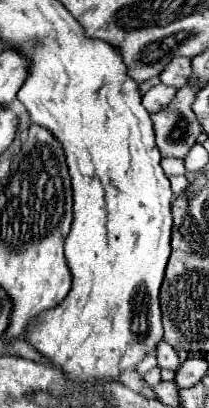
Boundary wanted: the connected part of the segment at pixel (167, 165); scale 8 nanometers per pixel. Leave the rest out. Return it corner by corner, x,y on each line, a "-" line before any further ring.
163,157
161,159
161,167
167,175
183,175
185,167
183,167
183,159
175,159
175,157

